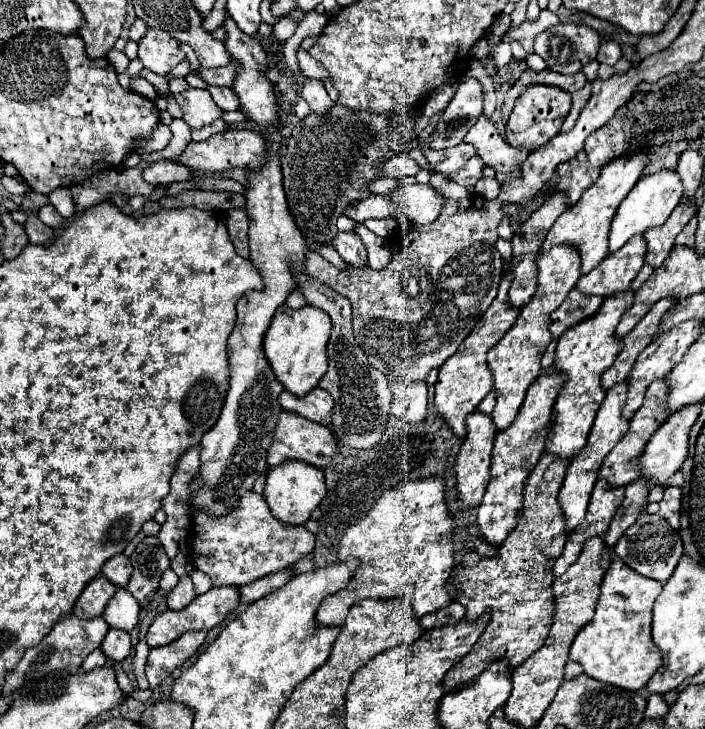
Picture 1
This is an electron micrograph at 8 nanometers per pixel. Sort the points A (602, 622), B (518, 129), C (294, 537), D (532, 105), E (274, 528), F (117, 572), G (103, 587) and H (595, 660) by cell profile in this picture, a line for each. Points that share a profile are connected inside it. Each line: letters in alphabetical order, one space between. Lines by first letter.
A H
B D
C E
F
G

